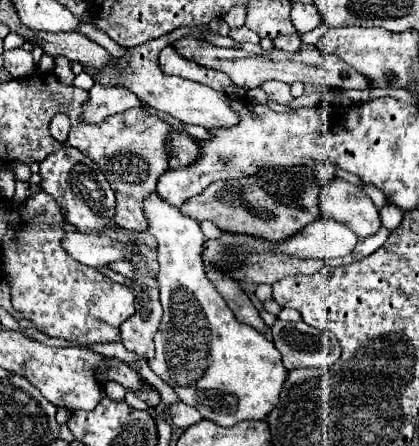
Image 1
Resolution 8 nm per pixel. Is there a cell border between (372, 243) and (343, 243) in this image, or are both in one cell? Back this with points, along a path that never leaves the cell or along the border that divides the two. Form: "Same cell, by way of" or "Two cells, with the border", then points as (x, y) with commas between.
Two cells, with the border (325, 261), (330, 260), (331, 258), (338, 258), (352, 254), (353, 250), (355, 249), (355, 246), (357, 245), (358, 240)

